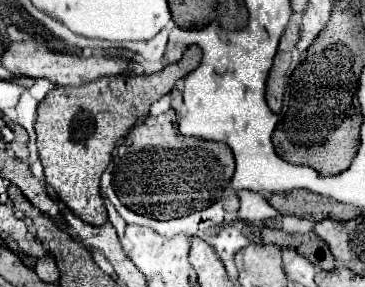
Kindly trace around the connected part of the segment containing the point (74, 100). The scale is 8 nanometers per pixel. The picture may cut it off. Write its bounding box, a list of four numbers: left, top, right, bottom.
[35,46,201,226]

